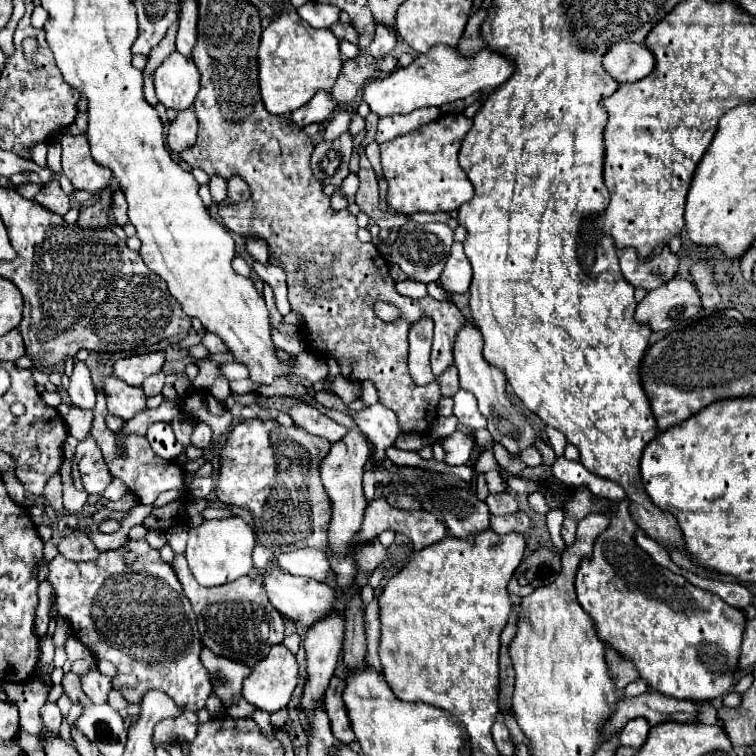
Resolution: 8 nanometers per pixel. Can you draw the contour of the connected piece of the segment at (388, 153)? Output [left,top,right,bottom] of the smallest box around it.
[381,113,473,215]

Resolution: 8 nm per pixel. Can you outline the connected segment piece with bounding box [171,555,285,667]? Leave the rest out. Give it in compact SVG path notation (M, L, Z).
M175 555L175 561L171 565L197 615L201 641L213 653L251 667L251 665L255 665L255 661L261 661L261 655L263 657L267 655L267 649L271 645L277 645L283 641L283 637L285 637L283 635L283 617L269 603L267 593L259 581L255 581L251 577L239 577L239 581L207 589L207 587L201 587L193 579L193 575L187 567L185 555Z

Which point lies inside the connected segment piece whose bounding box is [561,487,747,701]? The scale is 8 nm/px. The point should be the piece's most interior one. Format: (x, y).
(685, 641)

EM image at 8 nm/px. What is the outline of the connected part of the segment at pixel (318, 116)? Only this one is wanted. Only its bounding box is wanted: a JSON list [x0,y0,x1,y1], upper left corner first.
[291,91,339,127]

